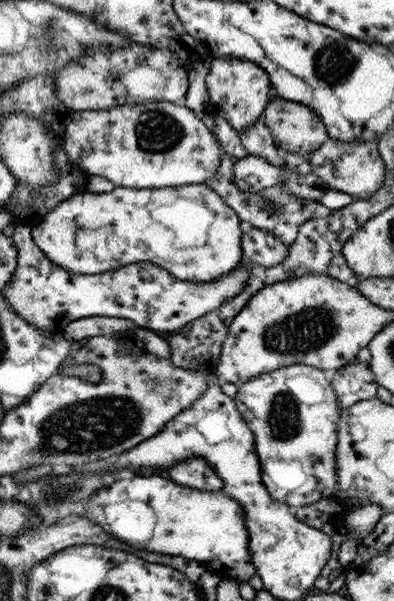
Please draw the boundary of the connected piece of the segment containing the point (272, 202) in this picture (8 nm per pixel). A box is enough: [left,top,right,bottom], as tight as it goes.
[202,150,316,245]

